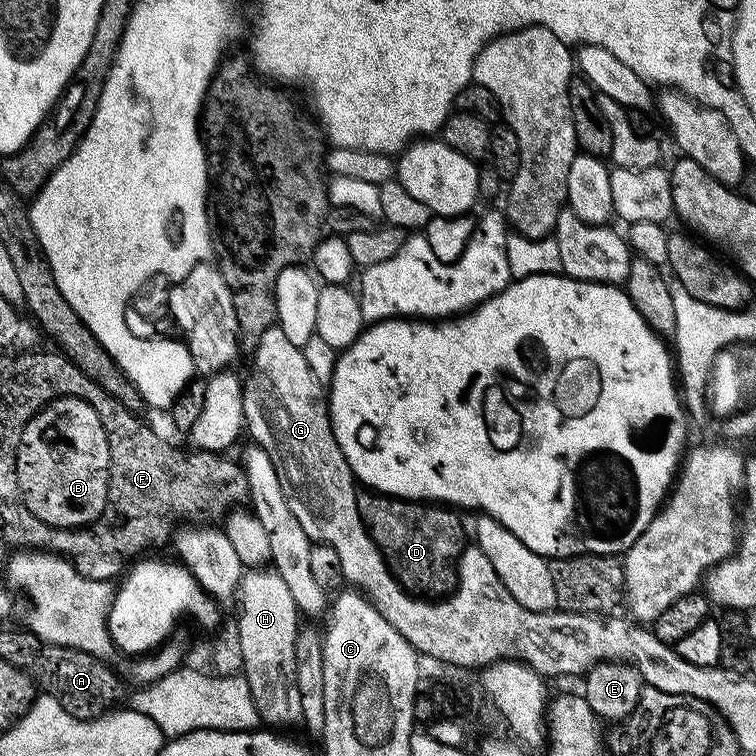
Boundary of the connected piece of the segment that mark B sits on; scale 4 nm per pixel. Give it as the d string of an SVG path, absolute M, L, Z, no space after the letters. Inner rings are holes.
M60 396L44 405L23 428L16 452L16 477L20 498L36 520L52 528L85 528L104 513L111 480L109 440L105 426L94 406L76 396Z

